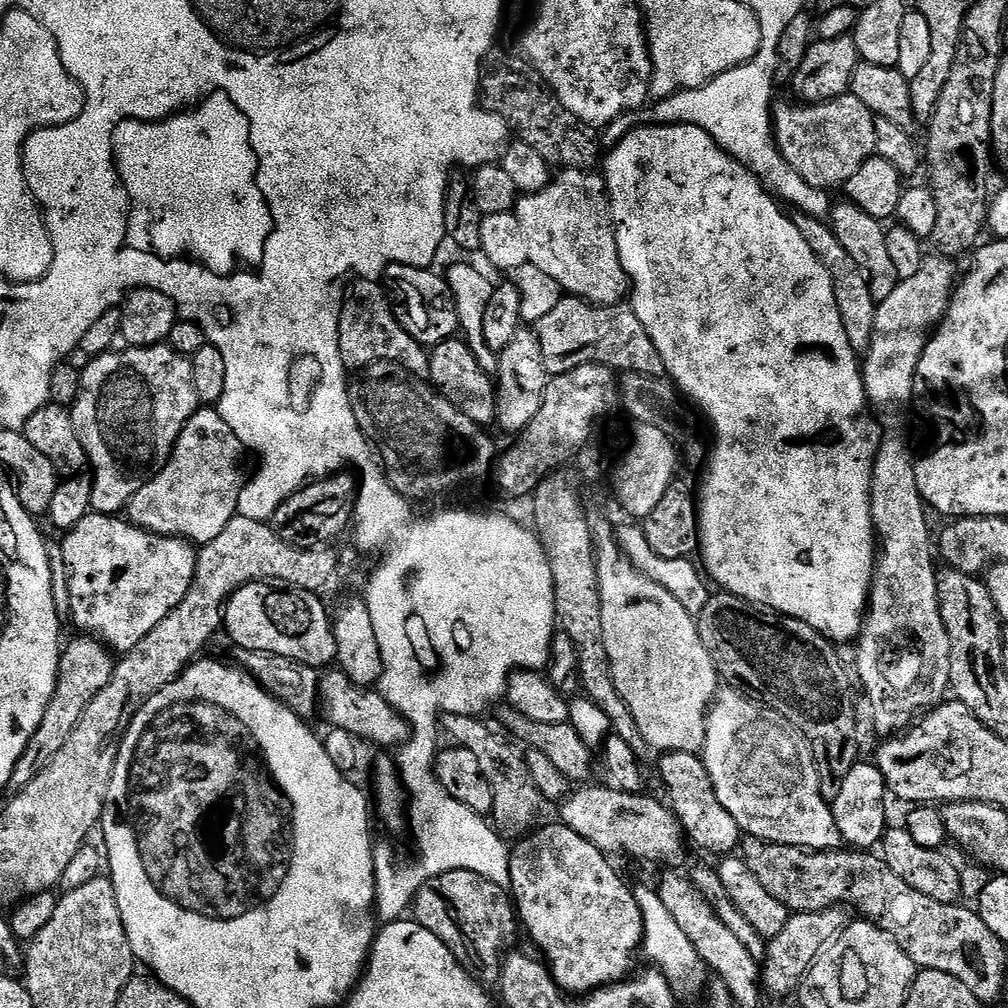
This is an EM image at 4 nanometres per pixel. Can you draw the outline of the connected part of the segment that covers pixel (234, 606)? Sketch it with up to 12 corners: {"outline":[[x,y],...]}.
{"outline":[[244,584],[224,605],[237,649],[324,670],[336,629],[315,592]]}

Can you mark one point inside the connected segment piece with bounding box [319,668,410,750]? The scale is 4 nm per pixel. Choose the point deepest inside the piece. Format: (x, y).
(363, 712)

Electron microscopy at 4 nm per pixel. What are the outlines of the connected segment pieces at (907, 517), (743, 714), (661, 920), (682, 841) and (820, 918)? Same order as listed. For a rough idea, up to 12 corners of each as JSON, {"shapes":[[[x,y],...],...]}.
{"shapes":[[[939,254],[877,303],[880,557],[855,675],[888,734],[945,703],[950,638],[904,407],[948,313]],[[735,686],[702,759],[741,833],[842,839],[804,732]],[[655,887],[635,889],[643,955],[677,997],[699,997],[710,969]],[[577,787],[559,819],[602,853],[680,870],[690,841],[663,799]],[[843,907],[789,915],[767,941],[762,988],[788,996],[844,932]]]}

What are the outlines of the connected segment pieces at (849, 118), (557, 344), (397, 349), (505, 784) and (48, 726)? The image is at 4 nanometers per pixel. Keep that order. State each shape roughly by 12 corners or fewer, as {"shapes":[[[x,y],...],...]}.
{"shapes":[[[851,94],[777,103],[776,144],[815,188],[876,155],[877,117]],[[564,294],[534,325],[549,377],[587,364],[667,377],[627,303]],[[353,279],[340,311],[344,367],[412,370],[429,353],[396,321],[383,283]],[[475,716],[438,726],[477,755],[505,841],[535,827],[544,799],[525,749]],[[87,634],[60,653],[56,693],[12,775],[25,788],[74,734],[117,661]]]}

